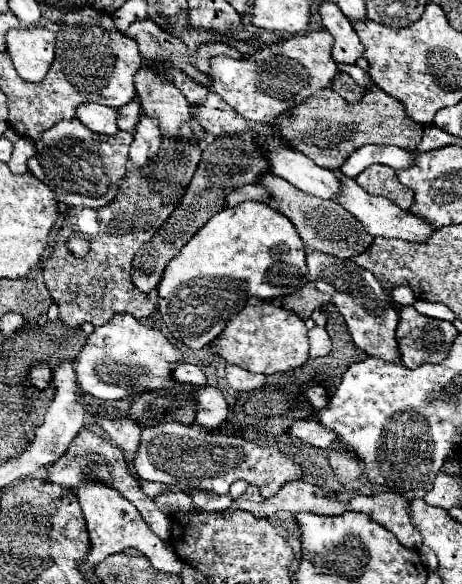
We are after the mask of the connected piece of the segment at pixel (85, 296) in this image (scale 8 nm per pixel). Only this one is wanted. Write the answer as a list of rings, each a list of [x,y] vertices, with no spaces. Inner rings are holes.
[[[196,136],[166,138],[158,150],[158,156],[152,158],[148,166],[142,166],[140,170],[130,168],[126,172],[126,176],[120,180],[118,194],[110,204],[102,208],[76,206],[66,210],[52,254],[42,266],[44,284],[52,300],[60,306],[60,320],[66,326],[78,328],[84,322],[100,326],[110,322],[110,318],[116,314],[132,314],[134,318],[150,320],[156,304],[148,300],[148,294],[140,292],[132,284],[132,258],[178,206],[196,172],[200,154],[200,142]],[[72,234],[82,234],[90,242],[90,252],[84,258],[76,258],[66,250],[66,240]]]

